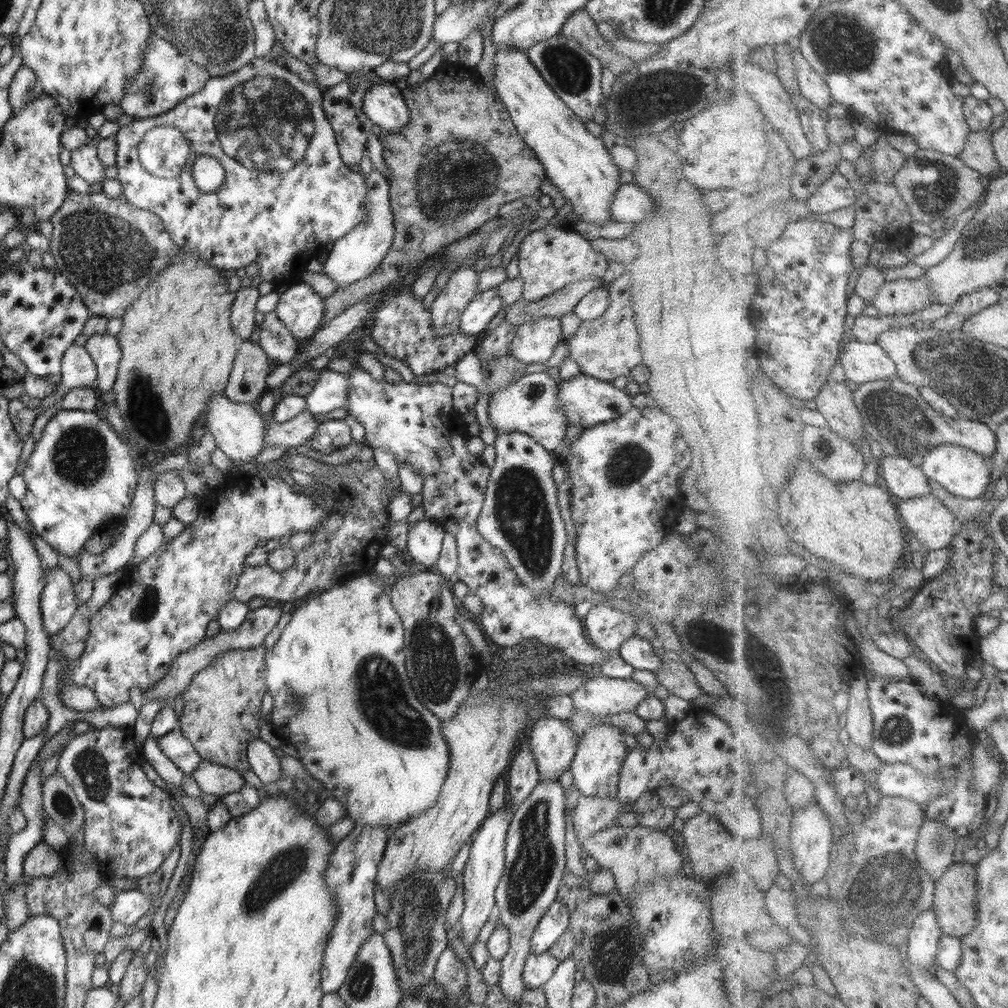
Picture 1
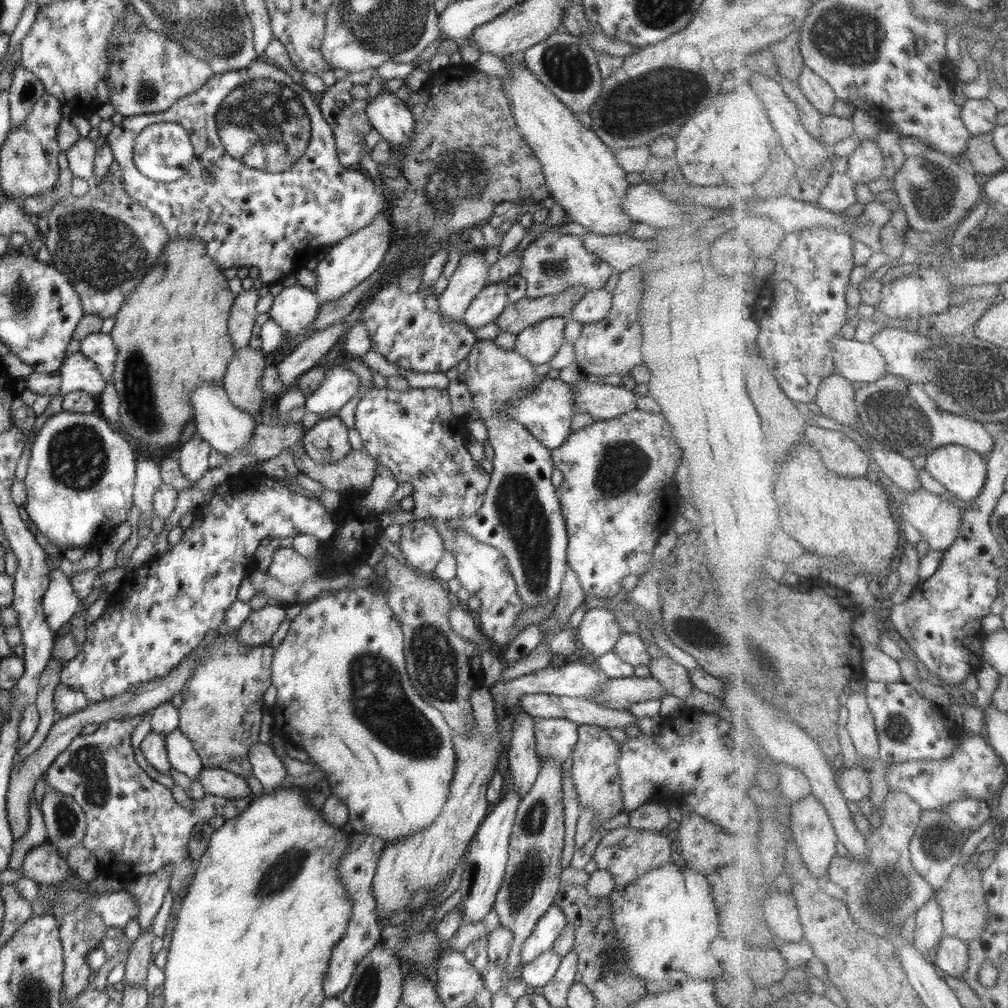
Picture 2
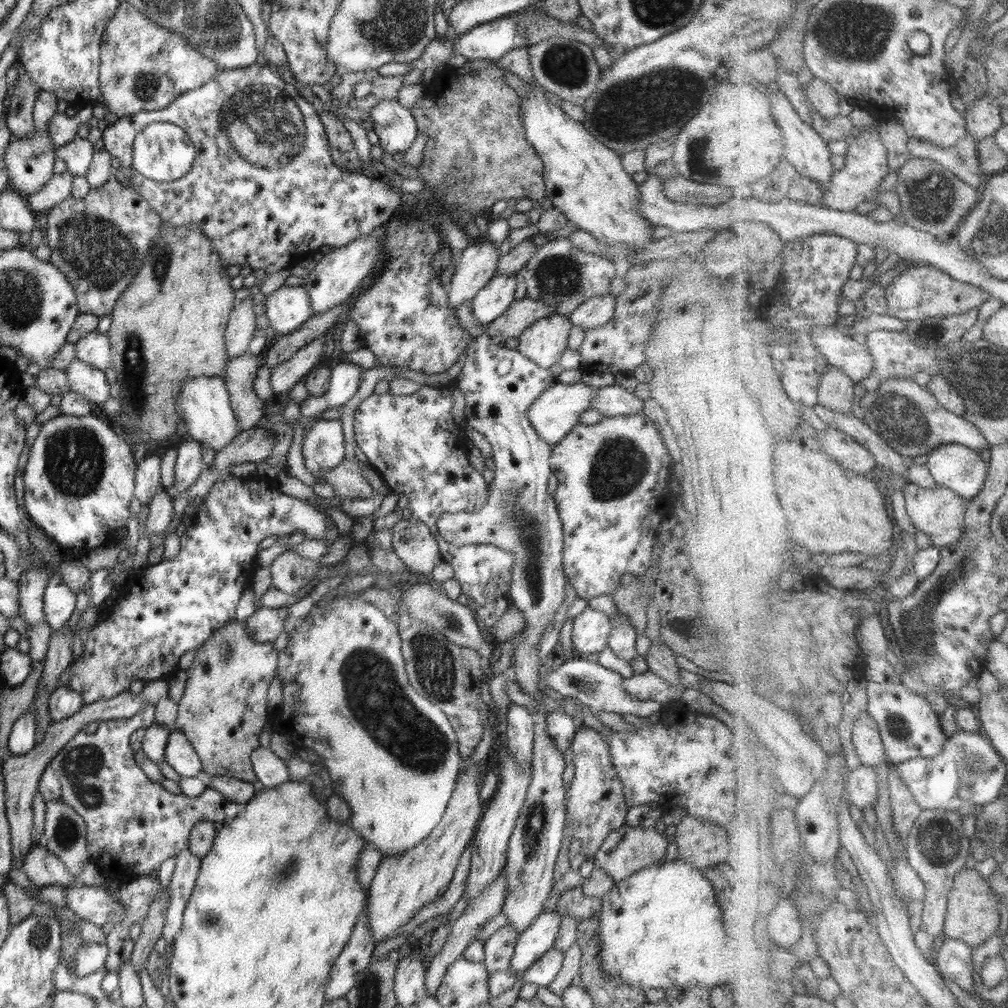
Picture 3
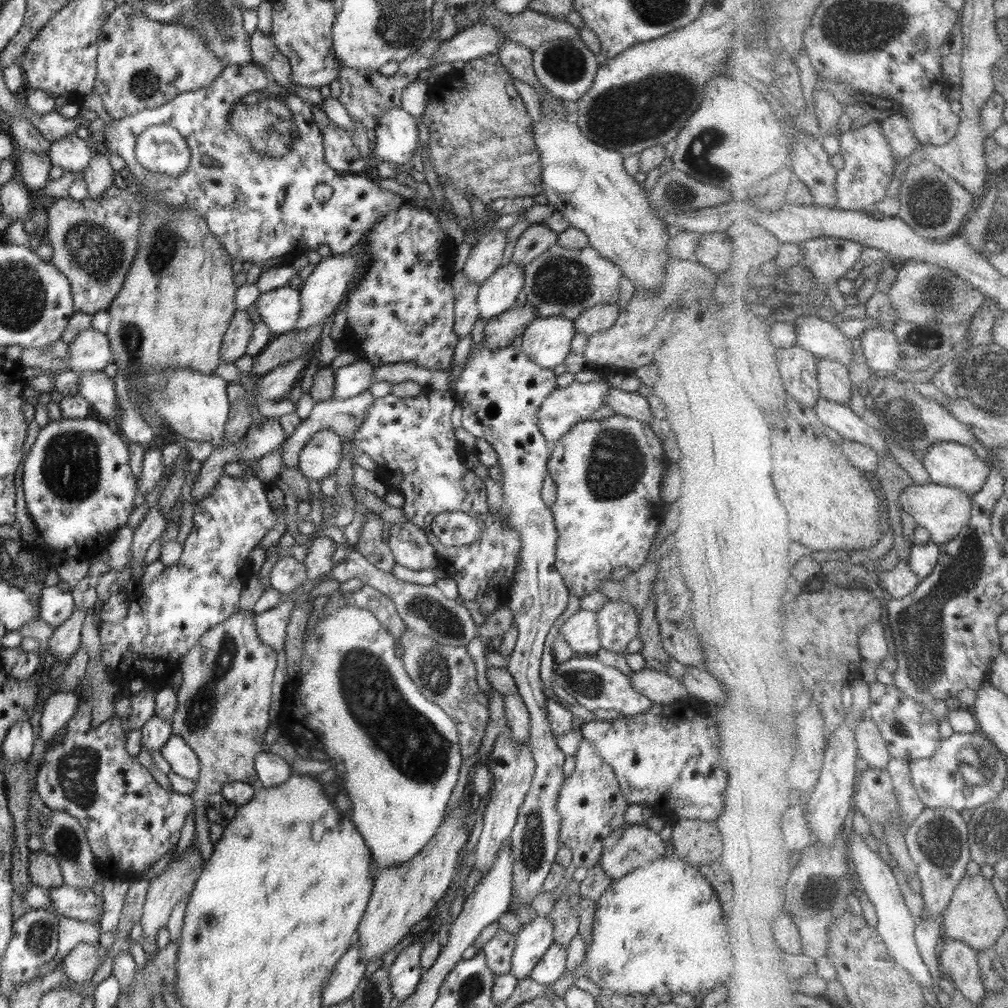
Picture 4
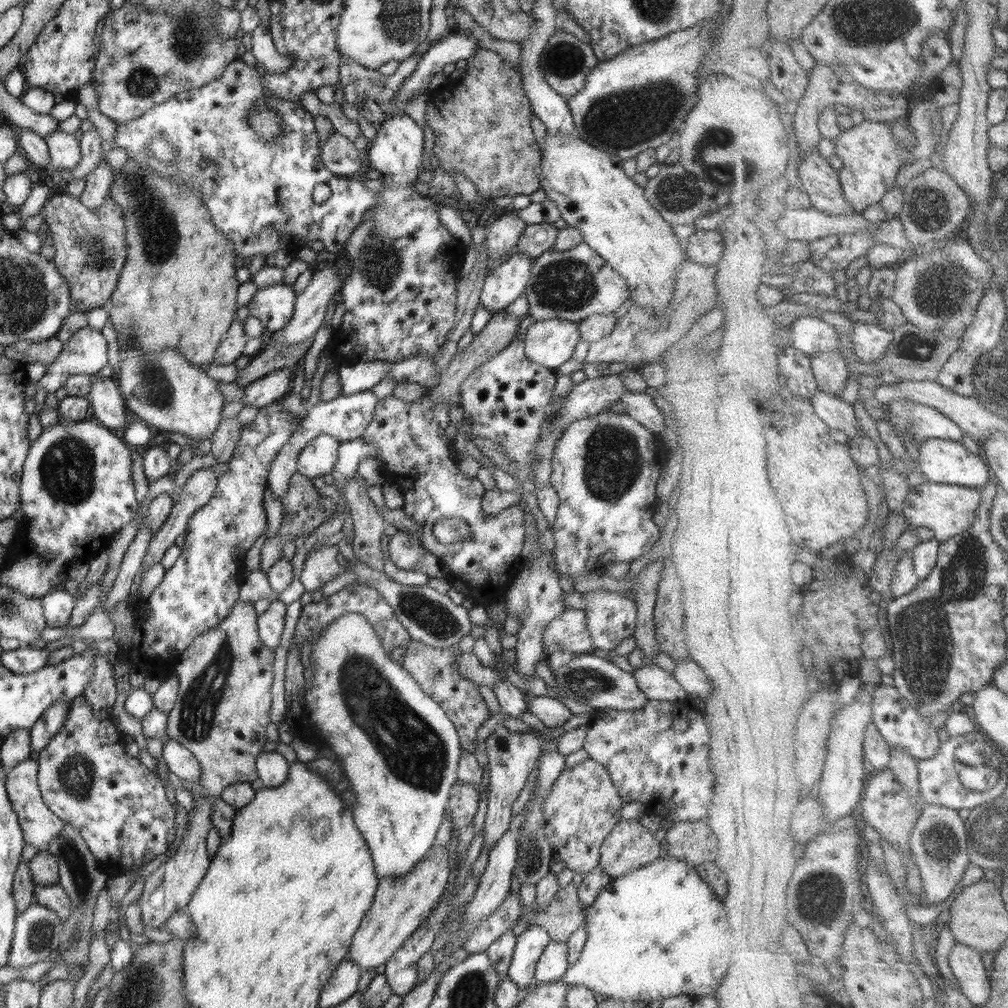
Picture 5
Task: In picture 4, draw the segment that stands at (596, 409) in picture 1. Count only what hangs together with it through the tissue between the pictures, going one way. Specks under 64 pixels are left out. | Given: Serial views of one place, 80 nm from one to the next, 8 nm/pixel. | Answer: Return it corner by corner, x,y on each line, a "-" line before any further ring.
611,388
607,394
607,402
604,405
611,406
618,414
635,418
644,424
652,421
652,412
648,399
641,396
639,392
627,392
622,389

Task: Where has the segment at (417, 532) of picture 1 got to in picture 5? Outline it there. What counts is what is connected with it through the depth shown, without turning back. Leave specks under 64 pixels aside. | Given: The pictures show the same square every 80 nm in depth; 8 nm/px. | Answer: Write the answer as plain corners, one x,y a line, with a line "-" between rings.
397,530
396,534
391,536
387,550
395,566
404,570
412,570
427,551
421,541
415,541
409,535
412,533

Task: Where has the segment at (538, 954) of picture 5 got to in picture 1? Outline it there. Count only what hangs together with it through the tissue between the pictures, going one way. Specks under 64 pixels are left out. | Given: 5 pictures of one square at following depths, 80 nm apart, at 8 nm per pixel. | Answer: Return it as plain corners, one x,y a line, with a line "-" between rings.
555,900
552,906
544,913
534,930
530,953
538,955
548,950
558,941
558,938
567,932
569,928
568,907
559,900

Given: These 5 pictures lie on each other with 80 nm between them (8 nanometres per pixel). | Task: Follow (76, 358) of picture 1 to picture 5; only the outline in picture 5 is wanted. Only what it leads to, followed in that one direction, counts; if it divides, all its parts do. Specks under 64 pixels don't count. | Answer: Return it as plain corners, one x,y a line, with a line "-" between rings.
99,373
91,375
92,386
87,399
94,410
95,420
102,426
120,433
128,424
124,397
114,377
101,379

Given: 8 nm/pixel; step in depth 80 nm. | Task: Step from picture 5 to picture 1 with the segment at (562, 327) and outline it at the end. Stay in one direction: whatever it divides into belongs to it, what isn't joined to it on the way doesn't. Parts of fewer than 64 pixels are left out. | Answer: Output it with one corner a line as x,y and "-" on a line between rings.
541,316
516,327
511,354
525,365
546,363
563,338
561,320

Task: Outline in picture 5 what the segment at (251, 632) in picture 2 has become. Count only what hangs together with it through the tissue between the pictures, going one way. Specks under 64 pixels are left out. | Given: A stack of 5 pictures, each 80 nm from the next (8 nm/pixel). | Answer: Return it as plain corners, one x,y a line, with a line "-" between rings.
277,599
257,618
259,637
264,646
274,650
279,644
285,625
287,605

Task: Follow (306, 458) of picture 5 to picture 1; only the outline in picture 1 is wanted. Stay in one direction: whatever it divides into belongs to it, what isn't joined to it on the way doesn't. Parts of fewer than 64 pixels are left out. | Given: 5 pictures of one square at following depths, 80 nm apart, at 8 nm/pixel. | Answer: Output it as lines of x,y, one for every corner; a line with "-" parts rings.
329,419
316,427
316,432
307,445
312,450
329,455
331,452
345,449
353,442
348,419

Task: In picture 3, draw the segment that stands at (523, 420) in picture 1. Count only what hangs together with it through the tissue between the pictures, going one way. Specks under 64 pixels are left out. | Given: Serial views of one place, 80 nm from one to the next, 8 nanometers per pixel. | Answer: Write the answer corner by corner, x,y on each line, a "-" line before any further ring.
556,380
530,407
528,418
533,428
552,448
556,447
561,438
564,438
579,423
581,414
590,408
593,396
598,389
582,381
568,385

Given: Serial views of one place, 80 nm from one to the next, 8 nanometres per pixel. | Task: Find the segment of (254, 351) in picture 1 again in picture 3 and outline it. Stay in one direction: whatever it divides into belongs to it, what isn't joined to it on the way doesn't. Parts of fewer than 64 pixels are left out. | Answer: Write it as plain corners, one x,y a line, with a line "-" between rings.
246,352
231,358
223,372
232,412
236,415
239,430
242,431
257,426
260,418
266,415
263,410
264,400
252,389
256,371
261,366
261,355

